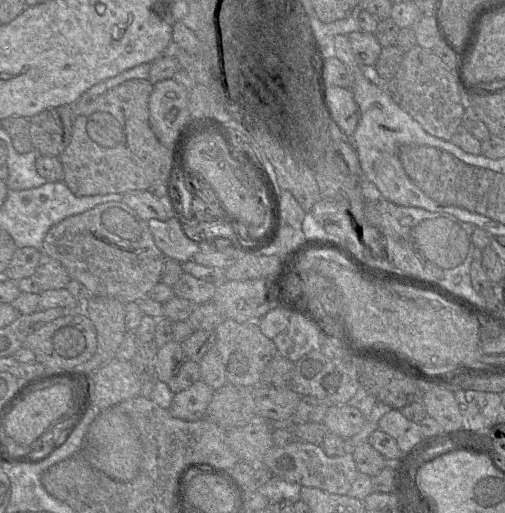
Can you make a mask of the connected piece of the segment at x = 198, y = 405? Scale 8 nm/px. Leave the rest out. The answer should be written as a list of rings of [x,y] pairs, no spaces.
[[[199,380],[187,389],[174,394],[168,409],[176,418],[197,421],[206,417],[206,410],[213,394],[214,389]]]

